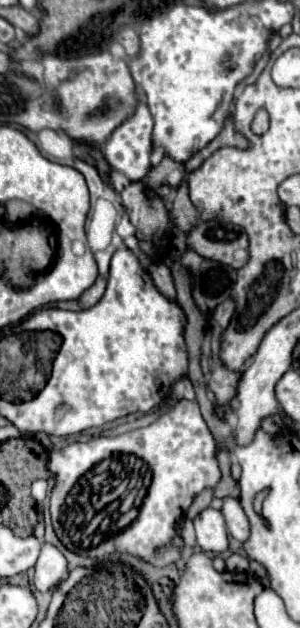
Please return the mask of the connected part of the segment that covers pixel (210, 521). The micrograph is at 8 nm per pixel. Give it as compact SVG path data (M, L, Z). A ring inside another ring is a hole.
M208 507L204 509L196 519L196 539L202 551L214 551L214 553L224 553L228 549L228 531L226 523L220 511Z

